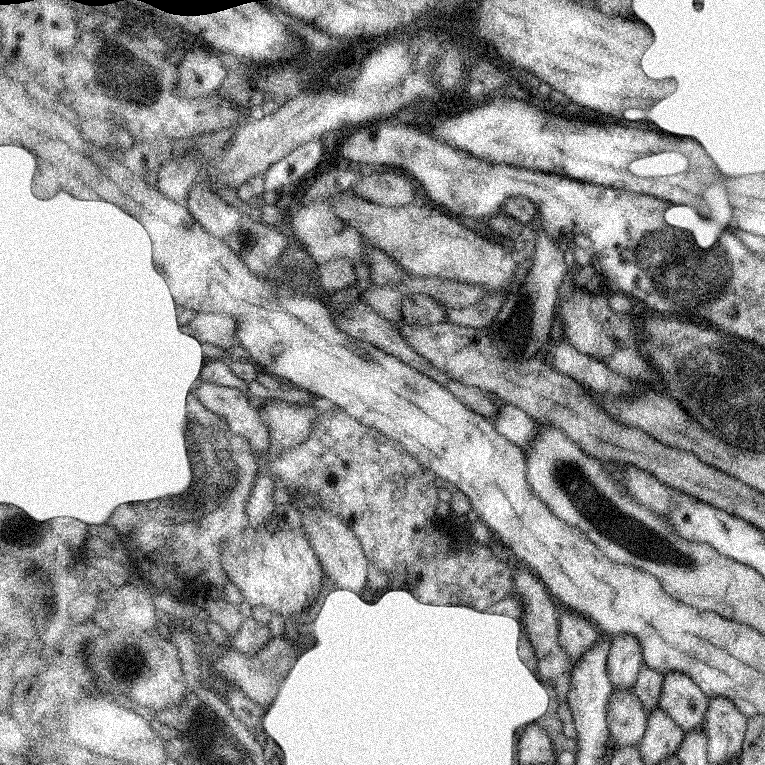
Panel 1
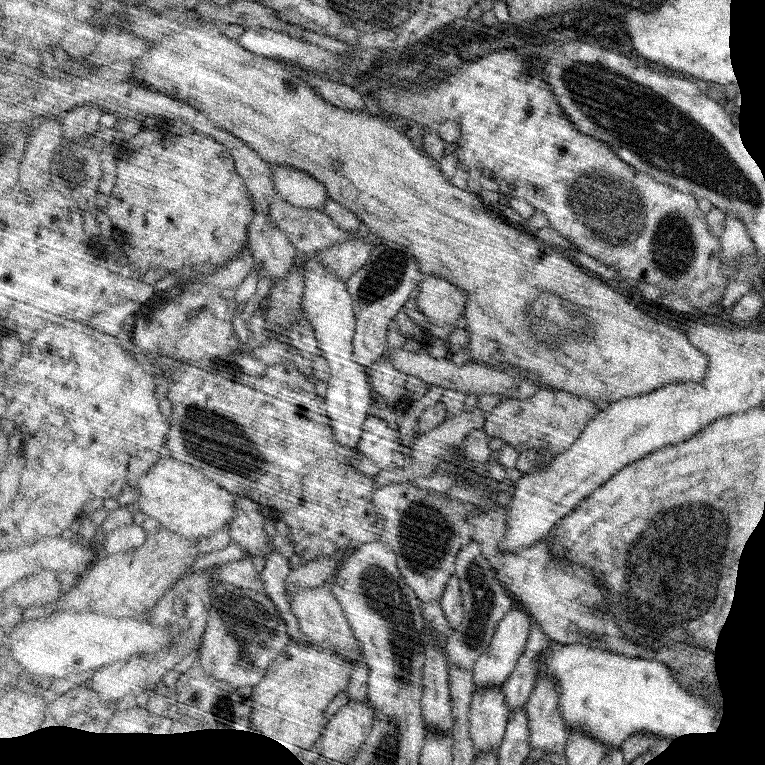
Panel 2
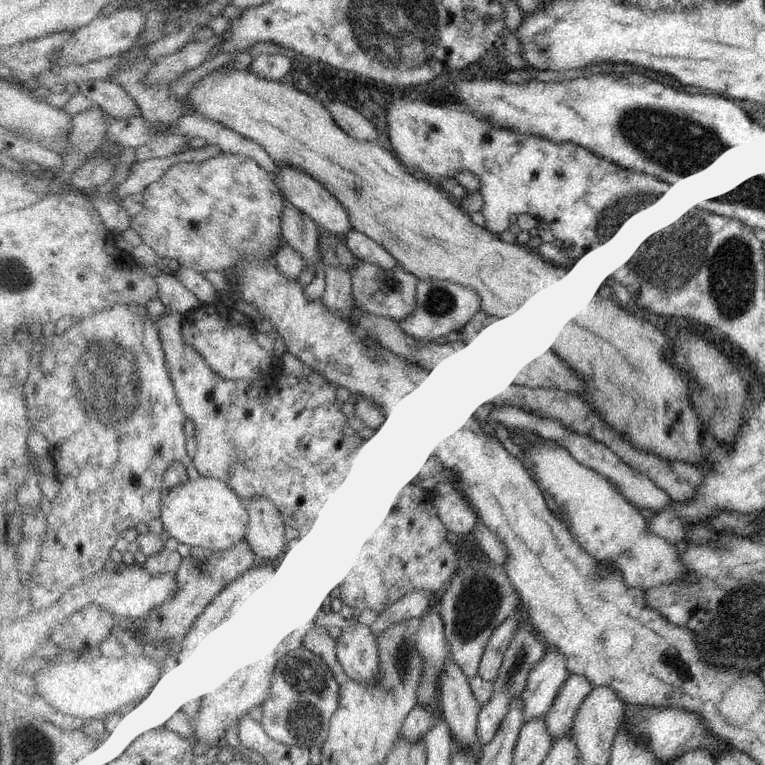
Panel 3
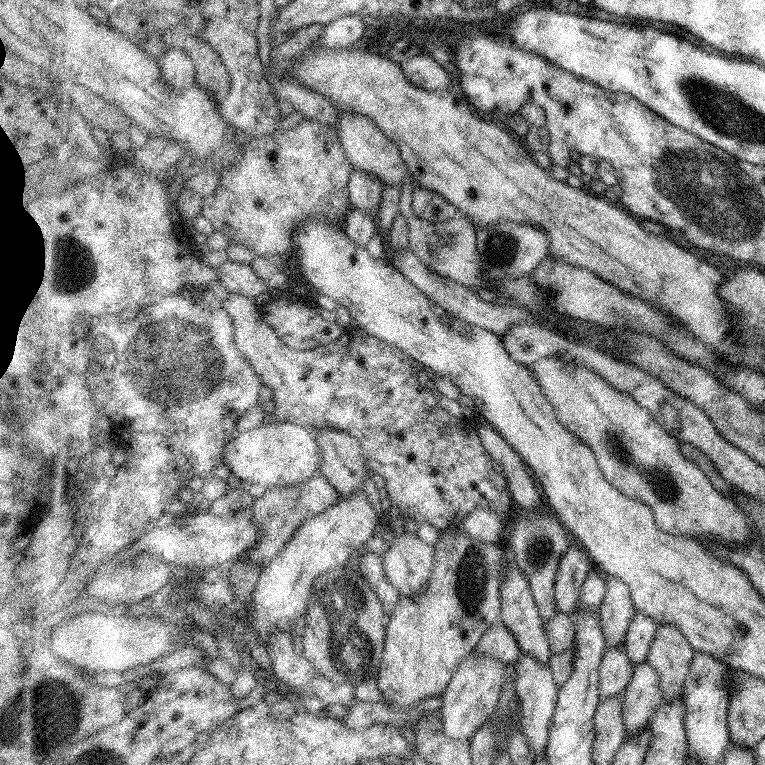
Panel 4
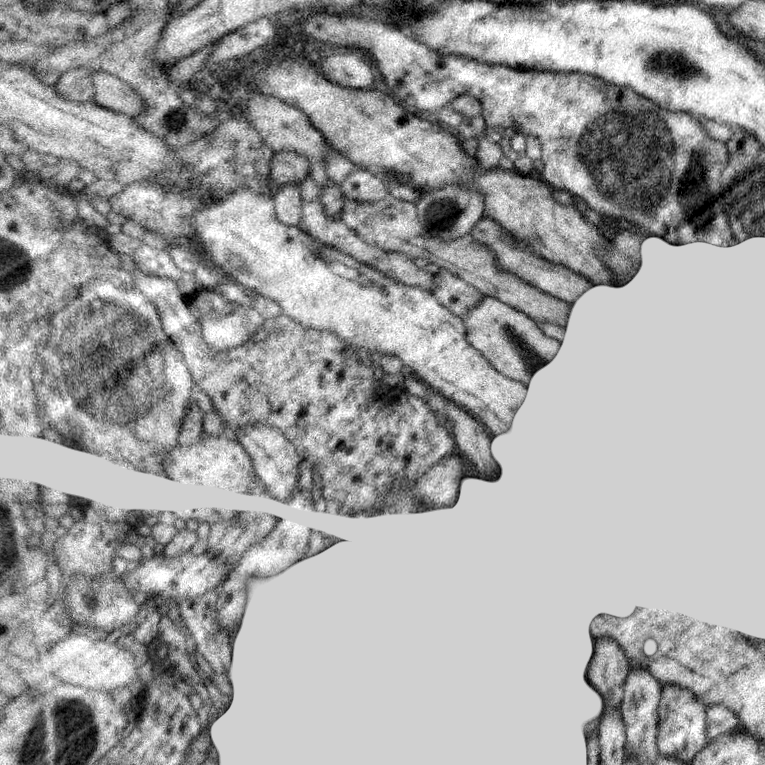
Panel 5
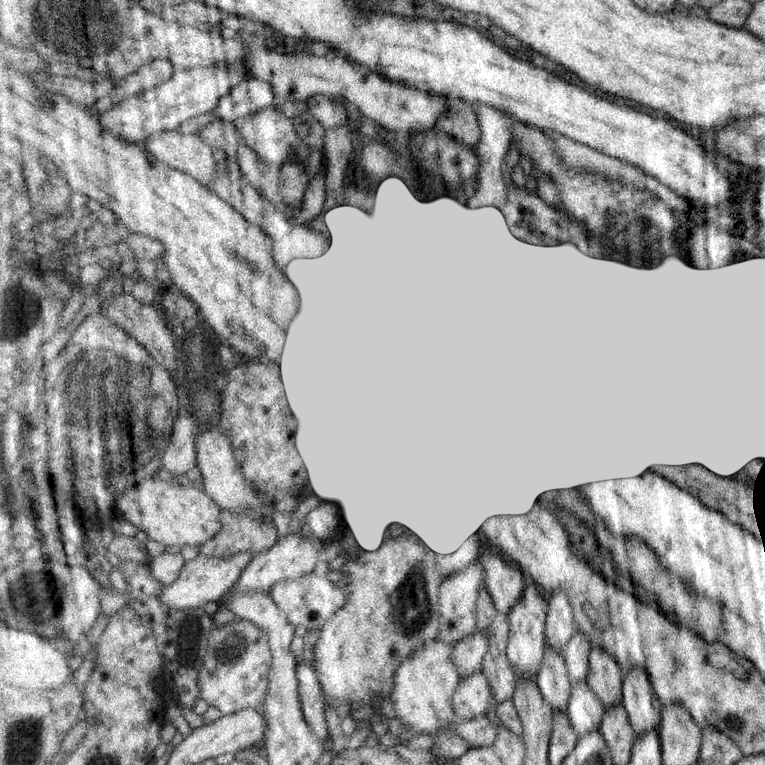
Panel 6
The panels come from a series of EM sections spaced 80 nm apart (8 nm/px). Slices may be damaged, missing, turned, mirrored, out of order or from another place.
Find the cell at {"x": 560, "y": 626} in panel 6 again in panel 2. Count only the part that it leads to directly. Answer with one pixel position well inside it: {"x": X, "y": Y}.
{"x": 496, "y": 665}

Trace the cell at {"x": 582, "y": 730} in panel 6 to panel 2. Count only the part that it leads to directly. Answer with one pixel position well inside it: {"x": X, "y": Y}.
{"x": 517, "y": 745}

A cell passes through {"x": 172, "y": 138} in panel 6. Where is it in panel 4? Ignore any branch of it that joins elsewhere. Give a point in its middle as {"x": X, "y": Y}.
{"x": 212, "y": 72}

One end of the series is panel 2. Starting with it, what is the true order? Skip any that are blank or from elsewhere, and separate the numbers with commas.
2, 3, 4, 5, 1, 6

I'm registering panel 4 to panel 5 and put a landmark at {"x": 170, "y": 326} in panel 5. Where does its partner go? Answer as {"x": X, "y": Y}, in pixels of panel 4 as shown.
{"x": 242, "y": 334}

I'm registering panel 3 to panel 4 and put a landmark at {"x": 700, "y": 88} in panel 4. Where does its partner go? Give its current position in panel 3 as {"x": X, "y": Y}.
{"x": 657, "y": 127}

